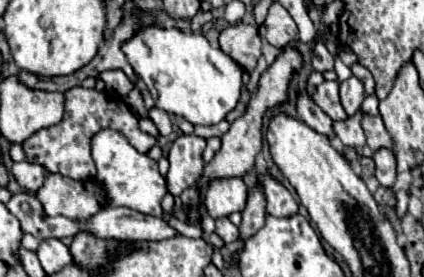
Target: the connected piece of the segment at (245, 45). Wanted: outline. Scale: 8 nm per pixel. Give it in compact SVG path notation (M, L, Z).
M230 25L220 33L220 47L228 53L242 69L252 71L262 55L262 39L256 25Z

